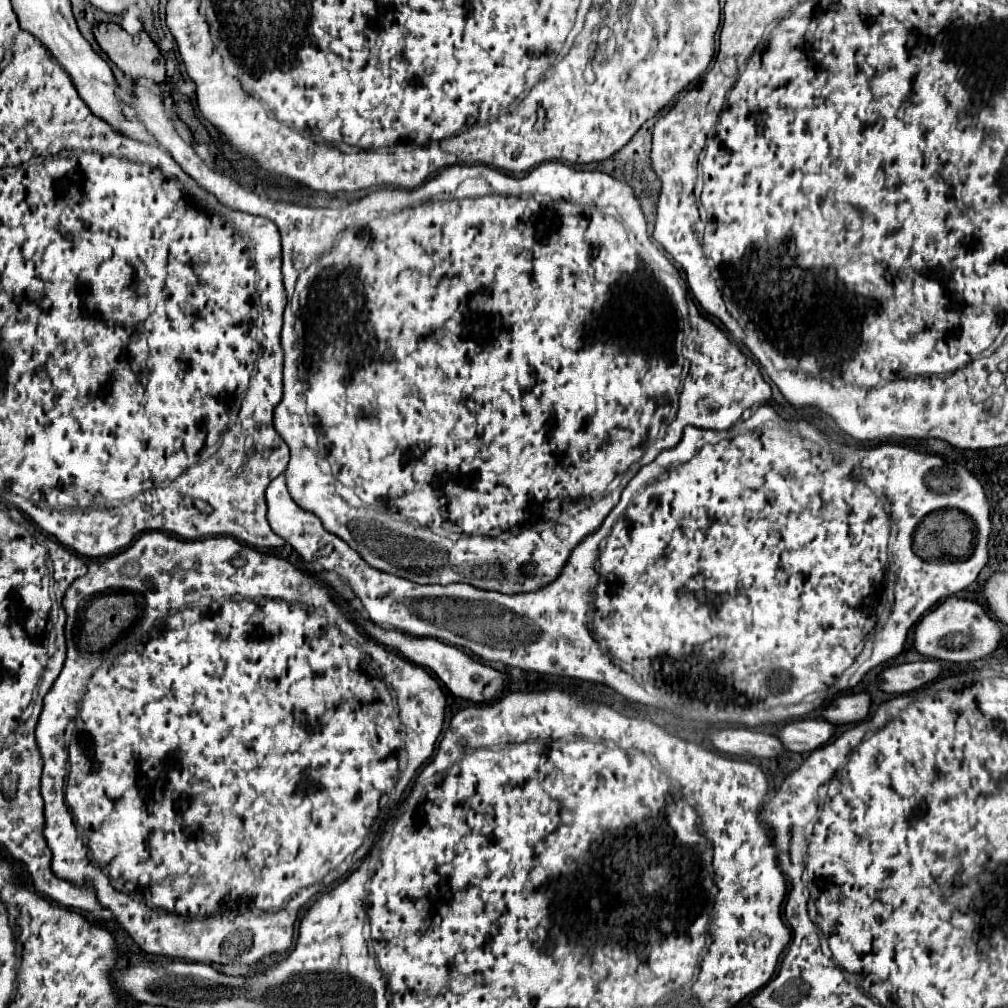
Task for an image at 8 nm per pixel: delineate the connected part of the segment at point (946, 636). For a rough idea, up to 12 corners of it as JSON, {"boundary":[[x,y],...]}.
{"boundary":[[947,598],[915,626],[915,652],[945,662],[1001,642],[981,604]]}

